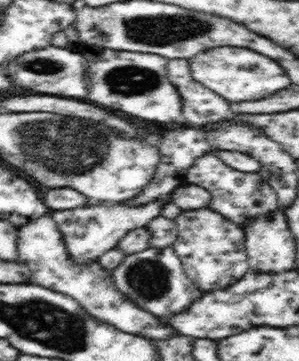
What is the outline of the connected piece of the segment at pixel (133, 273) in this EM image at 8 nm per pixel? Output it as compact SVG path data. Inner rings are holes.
M149 247L144 251L125 255L124 261L111 274L116 287L132 303L160 318L182 313L202 297L202 291L182 269L181 259L173 247Z

